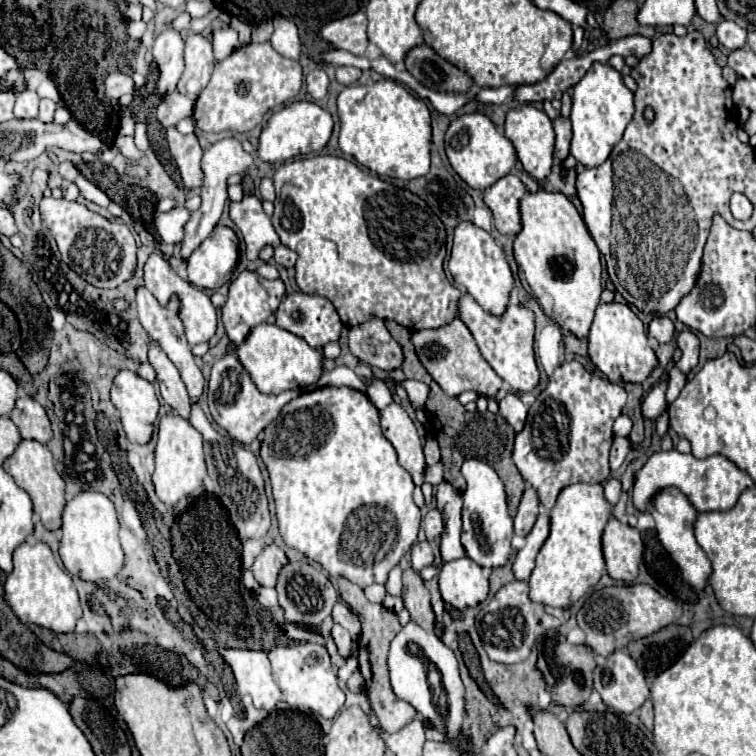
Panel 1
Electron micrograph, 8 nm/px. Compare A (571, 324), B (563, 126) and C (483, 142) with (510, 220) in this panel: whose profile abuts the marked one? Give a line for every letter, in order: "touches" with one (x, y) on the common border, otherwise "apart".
A: touches (519, 212)
B: apart
C: touches (498, 179)

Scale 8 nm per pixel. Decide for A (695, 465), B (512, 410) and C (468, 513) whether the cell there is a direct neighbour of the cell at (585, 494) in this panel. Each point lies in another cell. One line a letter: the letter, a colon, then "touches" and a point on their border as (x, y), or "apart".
A: apart
B: apart
C: apart

